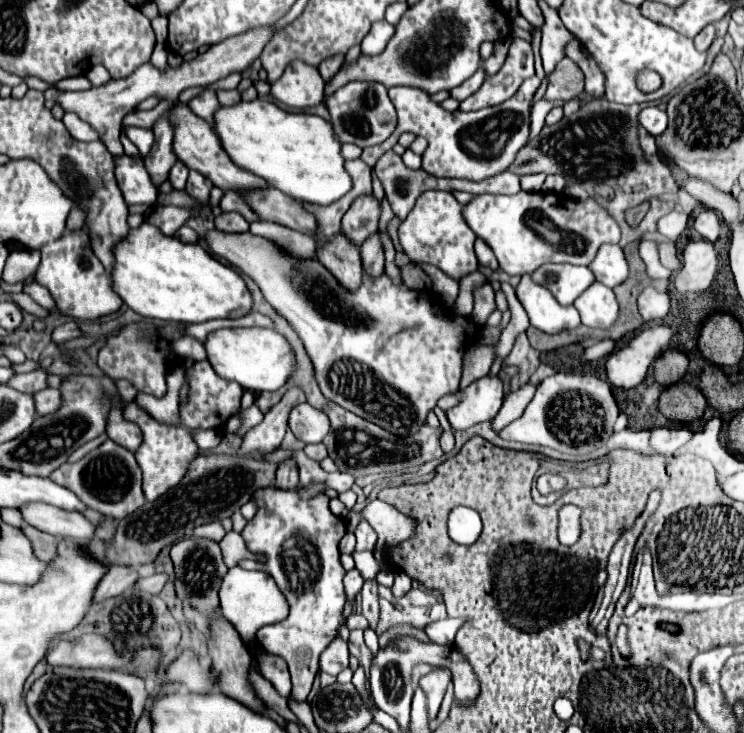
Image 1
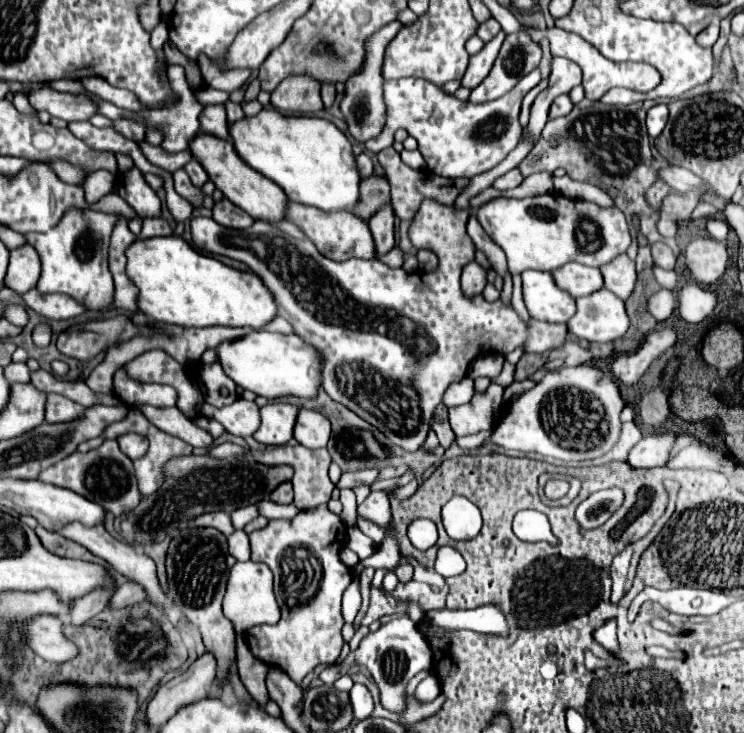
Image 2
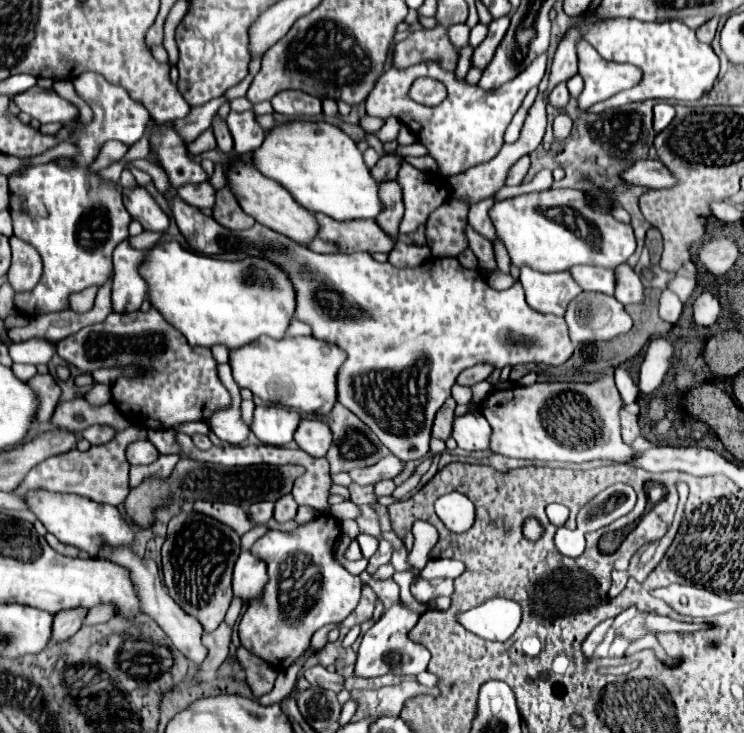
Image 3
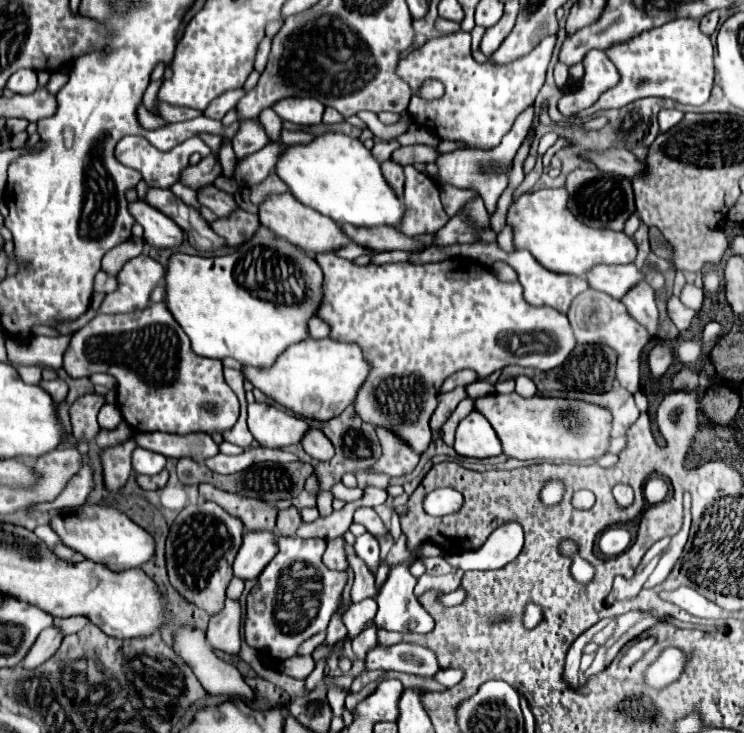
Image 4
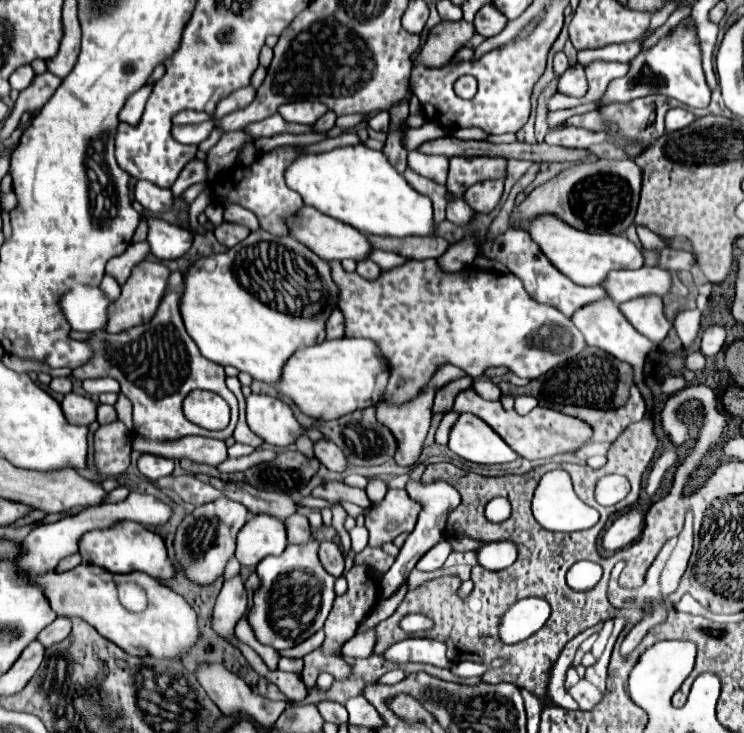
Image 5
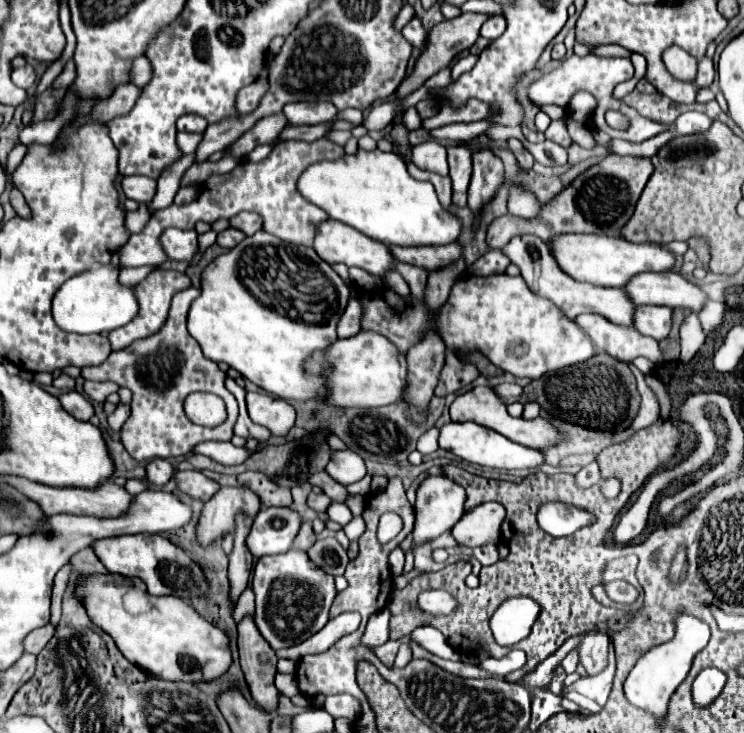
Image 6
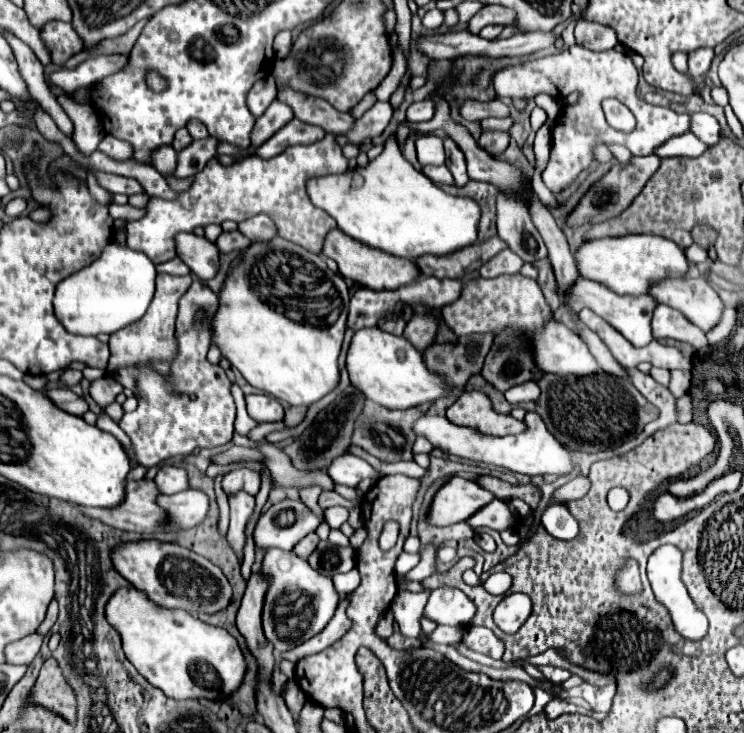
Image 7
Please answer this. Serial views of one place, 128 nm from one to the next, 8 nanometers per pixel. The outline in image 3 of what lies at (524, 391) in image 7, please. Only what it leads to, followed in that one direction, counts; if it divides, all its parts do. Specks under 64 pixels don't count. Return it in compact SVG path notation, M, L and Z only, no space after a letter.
M454 384L454 386L452 386L452 398L456 400L456 404L468 404L470 398L472 398L472 390L470 390L468 386Z

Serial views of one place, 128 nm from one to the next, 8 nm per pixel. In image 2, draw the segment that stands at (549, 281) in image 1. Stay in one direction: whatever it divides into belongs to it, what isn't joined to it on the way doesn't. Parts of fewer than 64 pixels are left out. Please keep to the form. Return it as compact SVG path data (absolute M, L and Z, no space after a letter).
M576 262L564 264L556 270L552 270L550 274L552 274L556 286L562 288L564 292L568 292L572 298L592 294L592 292L600 290L600 286L604 286L598 268L582 266L582 264L576 264Z

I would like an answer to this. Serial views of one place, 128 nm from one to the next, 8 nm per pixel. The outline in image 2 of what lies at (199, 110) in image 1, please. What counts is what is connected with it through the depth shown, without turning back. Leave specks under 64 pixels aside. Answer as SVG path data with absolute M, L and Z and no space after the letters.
M224 104L204 106L204 110L200 114L200 130L206 134L214 134L218 138L228 140L228 122L226 122Z

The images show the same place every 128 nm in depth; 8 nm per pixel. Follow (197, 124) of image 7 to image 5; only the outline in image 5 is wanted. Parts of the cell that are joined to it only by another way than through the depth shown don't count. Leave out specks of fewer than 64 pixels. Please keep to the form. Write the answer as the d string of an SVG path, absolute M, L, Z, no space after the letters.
M182 110L182 112L178 112L174 118L172 118L172 122L174 124L198 124L198 122L204 122L204 120L208 120L210 116L206 114L206 112L194 112L194 110Z

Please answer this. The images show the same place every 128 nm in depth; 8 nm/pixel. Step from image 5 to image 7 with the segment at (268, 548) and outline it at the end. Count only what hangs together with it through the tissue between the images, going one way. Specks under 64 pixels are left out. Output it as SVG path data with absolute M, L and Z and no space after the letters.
M282 500L272 504L264 514L260 514L254 528L254 544L258 548L280 548L292 550L308 532L314 532L320 520L308 510L304 502Z

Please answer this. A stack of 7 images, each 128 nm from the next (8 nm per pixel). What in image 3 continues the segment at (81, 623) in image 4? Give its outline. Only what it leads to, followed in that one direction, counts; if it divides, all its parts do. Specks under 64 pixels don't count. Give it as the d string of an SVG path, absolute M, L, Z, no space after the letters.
M100 604L90 608L84 624L100 624L100 622L108 622L110 618L116 616L116 606L114 604Z

